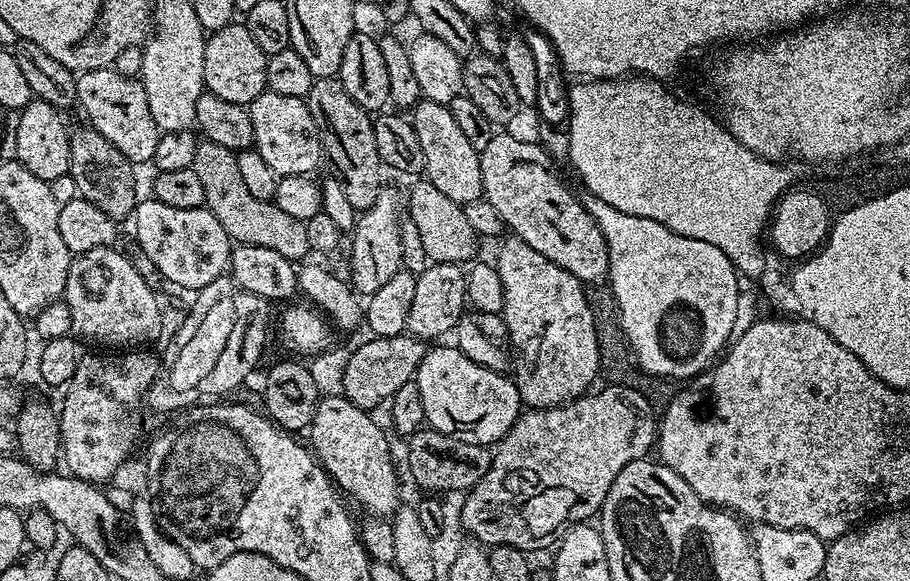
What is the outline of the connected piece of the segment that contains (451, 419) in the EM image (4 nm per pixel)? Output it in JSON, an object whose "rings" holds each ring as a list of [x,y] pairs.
{"rings":[[[455,346],[425,351],[414,379],[422,390],[427,427],[471,444],[499,445],[522,411],[518,390],[507,375],[478,366]]]}

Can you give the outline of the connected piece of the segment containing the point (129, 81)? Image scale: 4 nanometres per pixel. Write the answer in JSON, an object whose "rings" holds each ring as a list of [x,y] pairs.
{"rings":[[[114,66],[79,73],[76,76],[76,104],[84,107],[88,115],[87,123],[98,130],[98,134],[102,134],[102,138],[106,138],[106,142],[117,148],[131,164],[140,166],[154,160],[162,133],[150,115],[146,90],[137,77],[118,74]]]}

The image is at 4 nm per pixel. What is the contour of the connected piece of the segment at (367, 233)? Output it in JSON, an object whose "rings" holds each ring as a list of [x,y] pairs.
{"rings":[[[388,186],[381,187],[378,202],[359,213],[356,227],[350,233],[352,239],[352,276],[350,283],[357,293],[371,294],[393,276],[402,271],[402,234],[400,217],[402,196],[391,192]]]}

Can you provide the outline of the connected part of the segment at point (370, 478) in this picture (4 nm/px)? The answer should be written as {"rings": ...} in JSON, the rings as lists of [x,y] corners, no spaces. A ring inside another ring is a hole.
{"rings":[[[343,394],[325,395],[312,416],[310,448],[345,497],[353,496],[362,507],[369,508],[371,515],[388,518],[402,504],[400,480],[396,477],[392,448],[383,430],[368,416],[371,415],[365,409],[354,406]]]}

